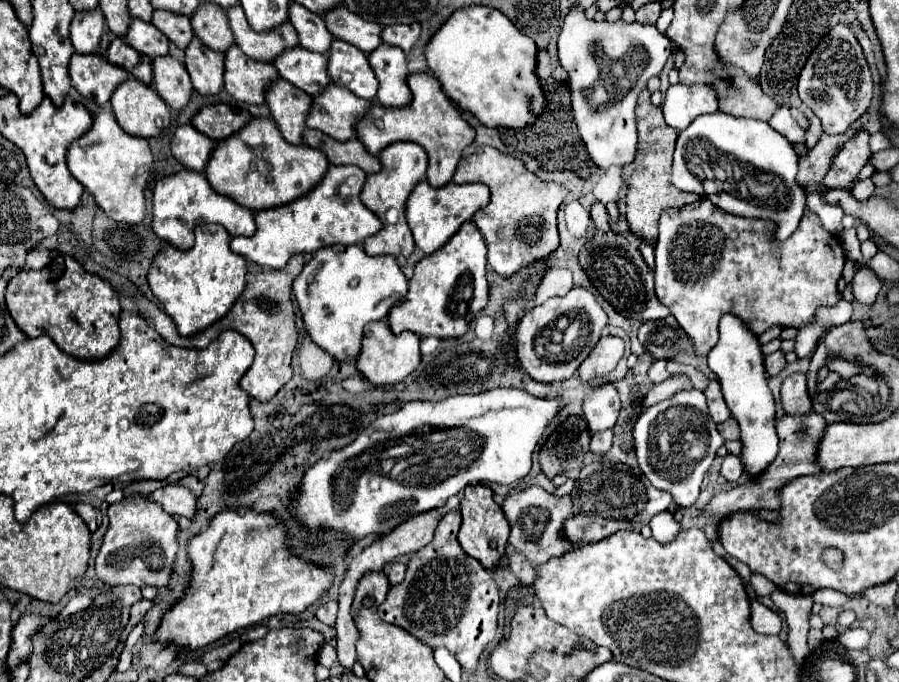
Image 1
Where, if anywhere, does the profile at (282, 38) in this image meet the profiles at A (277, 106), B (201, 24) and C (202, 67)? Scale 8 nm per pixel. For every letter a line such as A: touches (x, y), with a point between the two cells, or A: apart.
A: apart
B: touches (229, 26)
C: apart

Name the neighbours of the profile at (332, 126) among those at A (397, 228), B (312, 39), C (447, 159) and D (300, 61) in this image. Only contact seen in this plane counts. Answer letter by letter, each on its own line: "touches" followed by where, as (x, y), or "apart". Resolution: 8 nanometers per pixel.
A: apart
B: apart
C: touches (359, 118)
D: touches (322, 89)

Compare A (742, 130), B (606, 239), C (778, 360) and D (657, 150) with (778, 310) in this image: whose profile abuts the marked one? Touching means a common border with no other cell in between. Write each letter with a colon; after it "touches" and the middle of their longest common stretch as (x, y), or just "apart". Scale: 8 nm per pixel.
A: touches (756, 218)
B: touches (658, 297)
C: apart
D: touches (669, 208)

